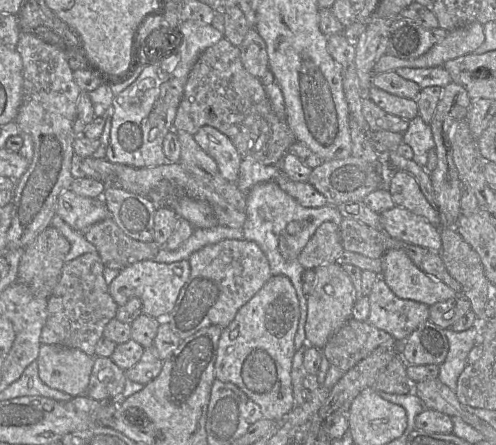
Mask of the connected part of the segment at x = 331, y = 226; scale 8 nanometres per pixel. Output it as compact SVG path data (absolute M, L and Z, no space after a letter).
M333 222L322 223L298 256L298 262L307 269L316 269L335 263L344 251L339 226Z

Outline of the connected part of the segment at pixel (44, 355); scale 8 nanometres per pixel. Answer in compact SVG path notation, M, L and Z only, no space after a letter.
M41 344L36 362L44 384L72 397L85 395L94 357L76 348Z

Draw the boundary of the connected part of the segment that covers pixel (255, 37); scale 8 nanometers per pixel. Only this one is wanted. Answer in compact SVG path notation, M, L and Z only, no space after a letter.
M249 28L239 50L245 70L252 76L261 79L269 70L269 59L265 41L255 28Z

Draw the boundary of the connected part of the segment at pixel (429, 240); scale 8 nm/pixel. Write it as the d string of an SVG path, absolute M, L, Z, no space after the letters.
M395 205L380 213L381 228L391 237L435 252L442 247L440 227L424 217Z

